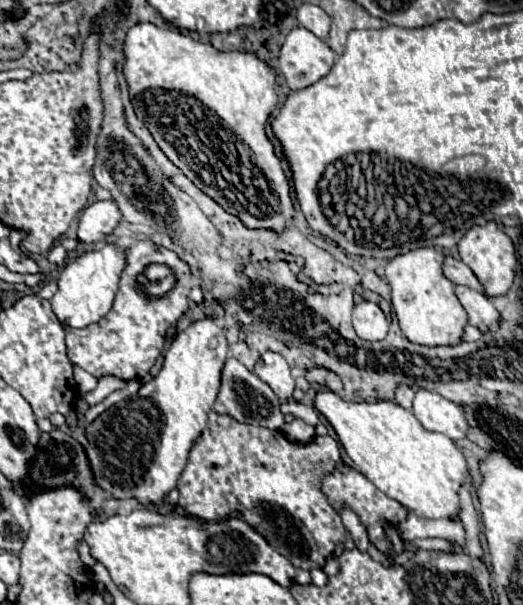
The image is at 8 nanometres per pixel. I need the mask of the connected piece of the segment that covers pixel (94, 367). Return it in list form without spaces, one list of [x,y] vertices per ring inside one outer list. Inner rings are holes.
[[[142,239],[132,247],[124,249],[126,253],[126,267],[120,277],[120,289],[114,297],[114,305],[98,323],[92,323],[84,329],[66,329],[66,345],[68,357],[72,365],[82,367],[96,379],[104,375],[114,375],[118,379],[144,379],[150,367],[160,357],[164,347],[164,337],[170,325],[178,321],[178,317],[188,309],[188,293],[190,293],[190,277],[188,281],[176,281],[174,289],[162,297],[150,297],[138,287],[138,275],[150,263],[166,263],[168,267],[188,267],[174,251],[156,245],[150,239]]]

